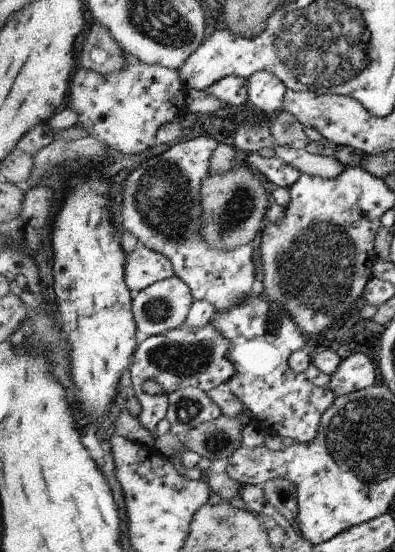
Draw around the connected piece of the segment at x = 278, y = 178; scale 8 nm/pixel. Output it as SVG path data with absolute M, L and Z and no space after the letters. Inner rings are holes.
M248 152L244 161L264 176L274 188L289 188L301 174L295 167L284 163L278 156L265 158L259 153Z

